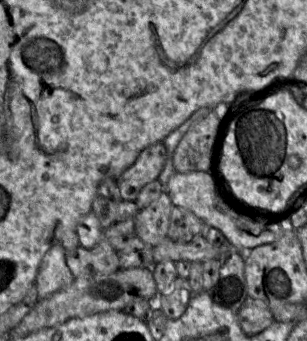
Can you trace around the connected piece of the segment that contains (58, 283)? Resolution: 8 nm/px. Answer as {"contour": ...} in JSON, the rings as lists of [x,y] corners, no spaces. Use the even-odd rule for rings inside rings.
{"contour":[[[55,243],[43,256],[35,279],[39,300],[49,297],[74,281],[75,277],[66,264],[65,254],[63,246]]]}

